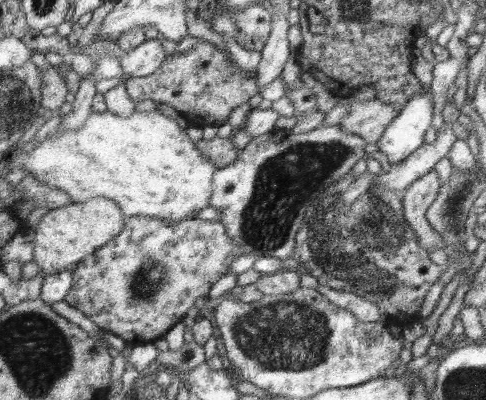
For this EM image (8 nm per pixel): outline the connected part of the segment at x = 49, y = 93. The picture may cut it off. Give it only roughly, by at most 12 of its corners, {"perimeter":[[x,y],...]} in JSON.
{"perimeter":[[33,50],[31,59],[44,72],[43,104],[58,113],[66,99],[66,78]]}

